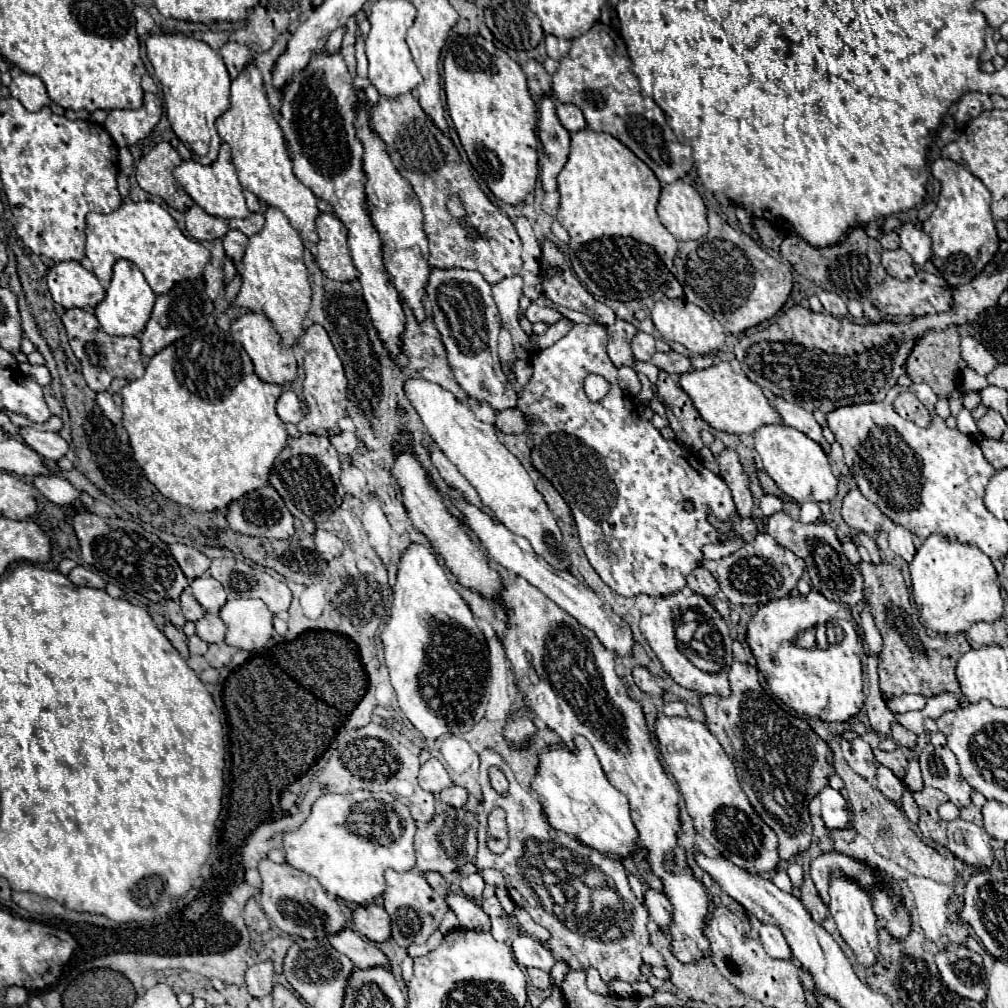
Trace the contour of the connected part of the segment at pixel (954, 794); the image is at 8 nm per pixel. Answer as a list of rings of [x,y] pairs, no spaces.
[[[927,743],[925,749],[919,753],[919,763],[921,763],[921,773],[923,773],[925,785],[947,793],[951,803],[957,807],[971,805],[973,789],[961,777],[957,759],[949,747],[937,749],[931,743]]]

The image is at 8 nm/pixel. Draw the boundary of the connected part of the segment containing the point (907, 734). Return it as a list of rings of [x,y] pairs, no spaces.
[[[891,725],[891,739],[897,745],[917,745],[917,735],[913,735],[909,729],[905,729],[903,725]]]

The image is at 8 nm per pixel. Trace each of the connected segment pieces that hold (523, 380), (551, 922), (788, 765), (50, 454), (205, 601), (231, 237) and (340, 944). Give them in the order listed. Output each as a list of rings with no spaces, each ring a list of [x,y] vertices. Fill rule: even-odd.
[[[515,361],[515,377],[517,377],[517,381],[515,381],[513,389],[515,389],[517,397],[523,393],[523,387],[527,385],[531,373],[533,373],[533,367],[527,361]]]
[[[483,749],[479,759],[481,759],[479,783],[481,783],[481,789],[483,789],[483,801],[481,801],[479,815],[477,815],[479,817],[479,851],[477,851],[477,857],[475,857],[475,865],[479,869],[491,867],[491,869],[497,869],[497,871],[503,873],[505,883],[507,883],[507,891],[509,891],[509,897],[513,899],[513,903],[517,907],[525,909],[533,917],[535,923],[543,925],[551,933],[551,939],[545,943],[545,947],[553,953],[555,959],[565,959],[571,965],[571,969],[595,967],[605,983],[609,983],[613,979],[623,979],[627,983],[635,983],[639,979],[641,967],[643,967],[641,949],[643,949],[643,945],[649,943],[649,933],[645,929],[649,915],[647,915],[647,909],[643,907],[643,903],[639,903],[637,897],[631,893],[623,863],[619,859],[611,859],[611,857],[579,843],[577,839],[569,837],[563,831],[553,829],[545,821],[545,815],[543,815],[539,801],[515,781],[513,771],[509,769],[505,759],[495,749]],[[491,765],[501,767],[505,777],[509,779],[509,793],[505,797],[497,795],[495,789],[491,787],[491,783],[489,783],[487,771],[489,771]],[[495,807],[501,807],[505,811],[505,821],[507,821],[507,827],[509,827],[509,849],[503,855],[495,855],[495,853],[487,851],[487,817],[489,817],[491,809],[495,809]],[[579,887],[585,887],[591,893],[589,913],[581,913],[577,909]]]
[[[733,661],[729,671],[729,683],[731,683],[731,695],[729,697],[717,697],[717,695],[703,695],[701,697],[701,709],[705,711],[707,727],[709,731],[719,739],[721,747],[729,755],[729,759],[735,765],[739,785],[743,793],[747,795],[751,807],[757,811],[757,815],[777,833],[779,839],[779,857],[783,861],[789,861],[791,857],[803,853],[811,845],[811,821],[809,821],[809,801],[829,783],[829,777],[835,775],[833,761],[831,761],[831,747],[827,741],[823,741],[805,719],[787,713],[781,709],[759,685],[759,671],[753,665]]]
[[[23,427],[19,429],[19,435],[33,451],[51,461],[59,461],[69,451],[67,441],[59,433],[45,433],[45,431],[35,431],[31,427]]]
[[[209,575],[193,579],[191,581],[191,589],[193,589],[195,599],[211,613],[217,613],[225,605],[225,601],[227,601],[223,585],[217,579],[209,577]]]
[[[227,231],[227,235],[223,237],[223,247],[225,247],[225,253],[235,261],[235,265],[239,265],[243,253],[245,253],[245,247],[247,247],[249,239],[247,235],[243,235],[241,231]]]
[[[343,929],[341,933],[335,933],[335,935],[329,935],[327,937],[329,945],[335,947],[339,953],[347,955],[355,967],[359,969],[371,969],[371,967],[387,967],[389,965],[389,959],[387,955],[371,945],[367,939],[363,939],[359,933],[355,933],[353,929]]]

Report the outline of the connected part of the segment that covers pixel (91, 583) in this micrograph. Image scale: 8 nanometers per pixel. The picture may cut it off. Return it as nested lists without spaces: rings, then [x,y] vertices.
[[[83,565],[75,567],[67,577],[69,577],[71,583],[75,583],[75,585],[85,585],[85,587],[105,589],[105,581],[103,581],[99,575],[95,575],[93,571],[89,571],[87,567],[83,567]]]

